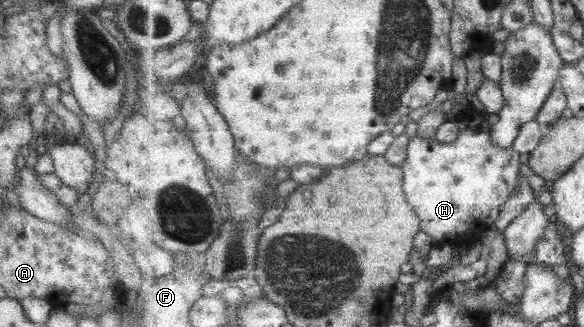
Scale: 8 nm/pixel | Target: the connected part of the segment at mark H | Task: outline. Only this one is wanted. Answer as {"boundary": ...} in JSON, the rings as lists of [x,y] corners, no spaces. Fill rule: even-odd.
{"boundary":[[[483,76],[483,81],[479,89],[476,91],[476,96],[482,102],[483,114],[479,115],[473,110],[465,109],[463,114],[460,115],[459,119],[457,120],[457,123],[459,123],[460,126],[460,135],[455,142],[452,142],[451,144],[444,144],[444,142],[439,142],[436,138],[425,139],[419,137],[416,134],[411,138],[407,160],[405,160],[405,162],[401,166],[401,168],[403,168],[404,170],[404,190],[405,190],[405,194],[409,198],[409,204],[413,208],[415,208],[415,210],[418,212],[418,215],[421,217],[422,220],[421,231],[425,232],[431,238],[433,238],[433,241],[436,245],[444,244],[444,243],[453,243],[454,245],[459,246],[459,248],[461,248],[462,246],[465,246],[465,244],[468,241],[479,240],[481,232],[483,232],[483,230],[487,230],[486,228],[489,226],[489,224],[493,224],[493,223],[495,224],[496,220],[499,218],[501,207],[503,207],[504,204],[508,202],[508,200],[511,198],[511,195],[514,193],[514,190],[519,186],[520,183],[519,166],[521,166],[521,163],[519,163],[519,153],[515,151],[513,148],[505,150],[504,148],[497,146],[492,141],[491,124],[489,124],[489,121],[487,121],[486,118],[486,115],[490,115],[490,114],[499,115],[499,112],[501,112],[501,109],[505,104],[505,97],[503,91],[501,90],[500,85],[497,84],[496,82],[492,82],[492,80],[488,80],[488,78]],[[473,118],[477,122],[479,122],[479,128],[476,130],[471,130],[471,126],[469,126],[469,120]]]}

